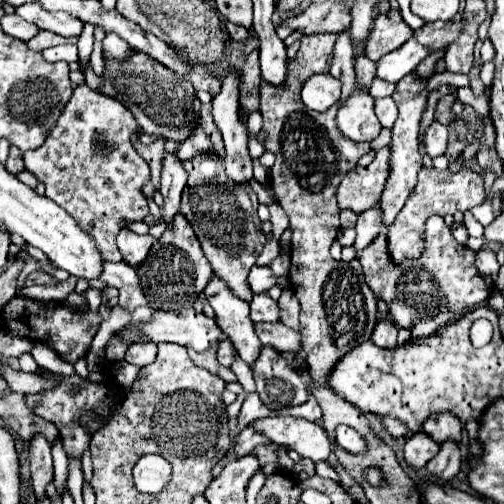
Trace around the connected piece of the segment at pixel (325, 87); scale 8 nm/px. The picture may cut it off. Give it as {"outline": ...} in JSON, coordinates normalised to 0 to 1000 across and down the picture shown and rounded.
{"outline":[[[627,147],[599,175],[599,202],[627,222],[651,218],[675,198],[675,159],[655,147]]]}

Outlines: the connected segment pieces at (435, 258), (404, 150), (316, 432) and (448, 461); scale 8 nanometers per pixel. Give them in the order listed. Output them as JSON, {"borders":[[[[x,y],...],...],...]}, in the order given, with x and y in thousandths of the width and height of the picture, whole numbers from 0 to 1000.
{"borders":[[[[877,429],[849,433],[841,460],[841,500],[829,516],[798,516],[794,524],[778,524],[778,516],[770,516],[770,476],[762,456],[726,496],[710,504],[710,516],[722,532],[726,563],[770,603],[778,635],[806,651],[817,671],[865,663],[925,611],[960,599],[976,579],[972,563],[964,563],[964,548],[956,548],[944,532],[944,500],[901,476]]],[[[810,147],[802,151],[802,159],[790,163],[786,183],[778,187],[782,202],[790,206],[790,238],[782,246],[782,262],[778,262],[778,282],[774,282],[774,341],[770,341],[770,361],[762,369],[762,385],[754,385],[754,417],[762,429],[762,448],[770,452],[778,444],[778,437],[786,433],[786,425],[798,417],[806,393],[817,385],[817,373],[825,369],[825,349],[837,333],[837,310],[829,306],[829,246],[837,234],[837,222],[845,214],[845,163],[833,159],[825,147]]],[[[532,825],[504,833],[496,845],[508,849],[520,865],[528,865],[536,877],[575,885],[595,905],[615,909],[623,917],[647,913],[659,893],[643,849],[627,837],[611,837],[583,825]]],[[[885,873],[873,885],[873,897],[845,921],[845,933],[861,940],[865,948],[889,956],[893,948],[909,940],[913,921],[917,921],[917,901],[913,901],[909,881],[897,881],[897,873]]]]}

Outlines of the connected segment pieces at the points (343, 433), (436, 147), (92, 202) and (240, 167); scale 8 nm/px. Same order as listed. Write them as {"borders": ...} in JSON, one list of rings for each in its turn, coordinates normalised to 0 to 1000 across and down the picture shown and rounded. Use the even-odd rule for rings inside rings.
{"borders":[[[[675,841],[675,849],[667,849],[667,881],[698,901],[730,897],[730,881],[722,877],[722,869],[702,849],[690,849],[687,841]]],[[[857,242],[857,250],[845,262],[841,286],[845,286],[845,302],[853,313],[877,310],[885,302],[885,282],[889,282],[889,254],[877,250],[873,242]]],[[[163,167],[147,175],[91,282],[48,306],[52,337],[91,369],[91,389],[127,409],[163,456],[187,470],[198,504],[218,508],[222,520],[242,516],[230,488],[230,464],[246,452],[242,437],[286,437],[294,425],[282,369],[298,353],[298,333],[262,294],[258,270],[270,258],[278,254],[246,206]]],[[[476,143],[468,151],[452,147],[452,159],[440,163],[437,187],[421,198],[421,226],[433,258],[440,262],[448,290],[448,345],[464,361],[492,361],[504,353],[500,345],[500,313],[492,306],[492,262],[484,246],[476,246]]]]}

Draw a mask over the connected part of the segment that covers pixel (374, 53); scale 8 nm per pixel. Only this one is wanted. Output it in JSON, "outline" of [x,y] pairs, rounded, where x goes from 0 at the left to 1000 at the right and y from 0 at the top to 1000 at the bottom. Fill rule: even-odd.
{"outline":[[[774,20],[766,28],[750,28],[742,40],[742,56],[730,71],[722,107],[734,119],[754,119],[770,103],[794,95],[810,75],[817,75],[821,60],[798,40],[794,24]]]}

